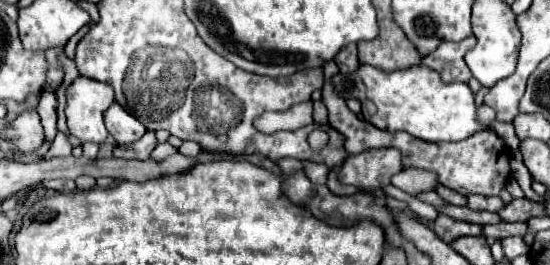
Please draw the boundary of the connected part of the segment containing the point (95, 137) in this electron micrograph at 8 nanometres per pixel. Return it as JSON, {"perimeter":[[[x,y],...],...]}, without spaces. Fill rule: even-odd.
{"perimeter":[[[78,77],[66,91],[66,119],[70,135],[82,143],[104,143],[110,135],[104,127],[104,111],[114,103],[108,83]]]}

